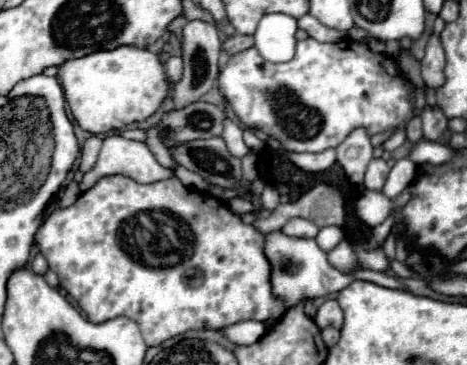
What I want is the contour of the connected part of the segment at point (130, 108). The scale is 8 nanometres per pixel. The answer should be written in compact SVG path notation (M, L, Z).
M137 46L97 50L83 58L67 60L59 66L57 76L65 90L73 118L91 134L107 134L111 130L147 120L159 110L171 90L159 56Z

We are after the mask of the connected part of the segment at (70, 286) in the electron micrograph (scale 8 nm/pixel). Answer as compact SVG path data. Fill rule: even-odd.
M103 176L91 190L81 194L73 206L51 212L47 216L47 220L43 222L43 226L39 228L35 242L41 250L41 254L45 256L49 268L59 276L61 288L65 288L69 292L69 296L73 296L79 302L81 310L87 314L87 318L91 322L105 322L105 320L111 320L117 316L127 316L139 324L139 330L141 330L147 346L159 346L161 342L175 338L179 334L185 334L189 330L221 330L221 328L237 324L241 320L265 322L269 318L281 318L281 314L285 310L281 298L273 296L273 290L271 290L271 264L267 262L267 256L263 252L265 234L259 232L257 228L253 228L251 224L245 224L241 220L241 216L233 214L225 202L221 202L221 200L215 202L215 196L211 196L207 192L195 192L195 190L185 188L179 178L169 178L163 182L153 182L153 184L145 186L127 176Z

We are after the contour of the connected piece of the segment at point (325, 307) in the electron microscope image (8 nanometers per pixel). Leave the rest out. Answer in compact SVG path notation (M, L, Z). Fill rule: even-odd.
M329 298L325 300L319 310L317 310L317 316L315 316L315 324L319 328L327 328L327 326L335 326L335 328L341 328L343 326L343 310L341 306L337 304L337 300Z

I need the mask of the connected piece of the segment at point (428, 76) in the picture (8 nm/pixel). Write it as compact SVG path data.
M431 36L425 58L421 60L421 76L429 88L441 88L445 84L445 54L439 42L439 36Z

